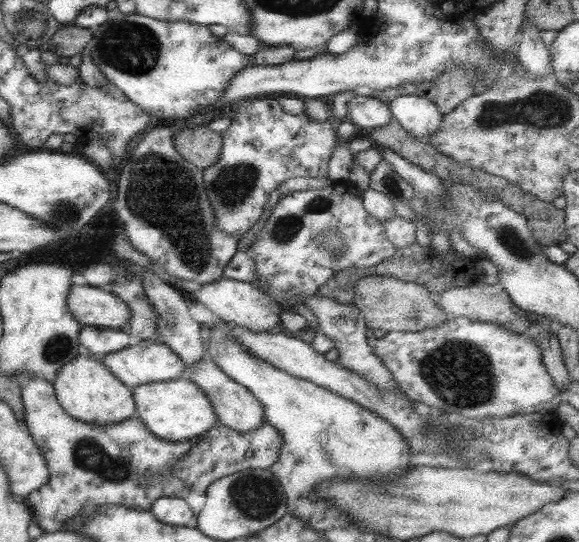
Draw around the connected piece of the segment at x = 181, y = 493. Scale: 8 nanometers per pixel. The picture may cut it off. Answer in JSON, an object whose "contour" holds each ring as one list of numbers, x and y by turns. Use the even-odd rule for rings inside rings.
{"contour":[[30,376,28,384,20,388,22,394,22,404,24,404,24,428,26,432,34,438,36,448,44,456,44,462,48,466,48,482,40,486,38,490,38,502,30,506,32,518,34,520,56,520,56,522,66,522,70,518,82,518,88,520,94,516,96,508,100,506,124,506,128,510,138,510,138,512,148,512,152,502,158,498,180,498,184,500,188,496,188,486,184,486,176,476,172,476,172,466,180,462,192,450,194,442,168,442,162,438,156,438,138,418,130,418,118,424,108,424,108,426,98,426,98,424,84,424,80,420,74,420,68,416,60,402,54,396,54,386,52,382]]}

